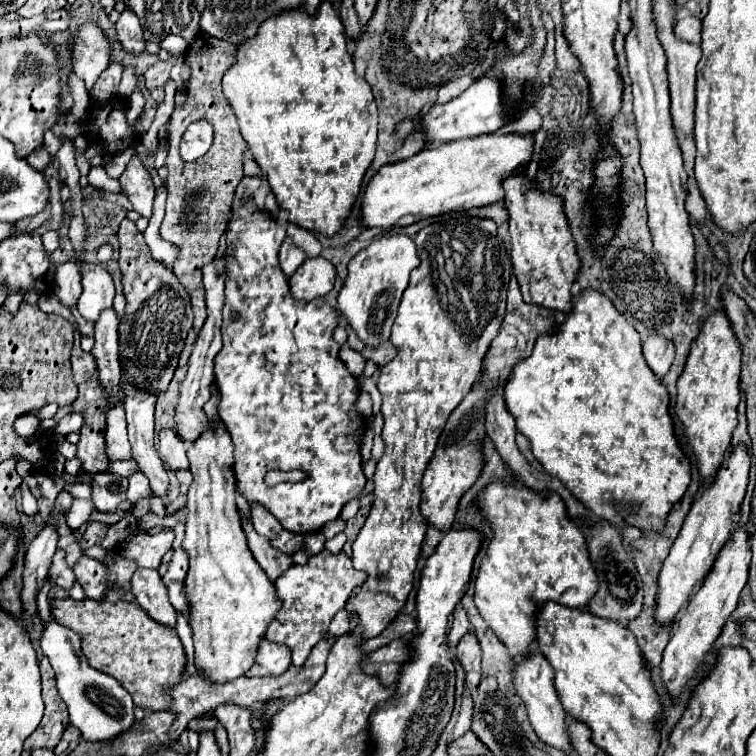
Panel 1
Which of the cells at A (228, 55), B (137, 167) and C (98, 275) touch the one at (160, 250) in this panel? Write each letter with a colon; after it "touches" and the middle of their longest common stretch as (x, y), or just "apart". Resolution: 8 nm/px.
A: touches (160, 226)
B: touches (153, 202)
C: apart

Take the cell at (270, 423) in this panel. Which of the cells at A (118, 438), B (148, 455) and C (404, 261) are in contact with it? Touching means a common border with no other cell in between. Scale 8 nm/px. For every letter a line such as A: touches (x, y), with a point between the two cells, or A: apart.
A: apart
B: apart
C: touches (338, 312)

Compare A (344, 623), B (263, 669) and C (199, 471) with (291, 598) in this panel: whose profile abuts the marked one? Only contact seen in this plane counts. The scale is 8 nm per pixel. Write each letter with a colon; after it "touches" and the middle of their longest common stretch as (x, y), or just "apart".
A: touches (330, 622)
B: touches (283, 644)
C: touches (276, 612)

